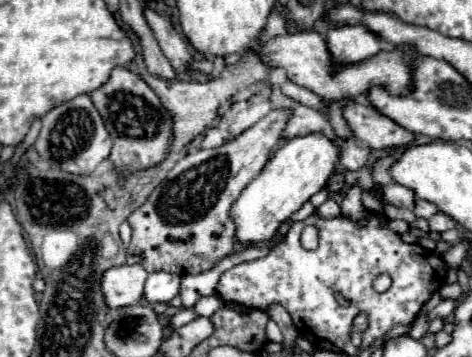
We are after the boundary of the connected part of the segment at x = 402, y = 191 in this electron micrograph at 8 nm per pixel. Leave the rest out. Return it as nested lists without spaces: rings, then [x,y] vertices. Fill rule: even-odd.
[[[400,184],[382,186],[380,188],[380,198],[384,198],[384,202],[392,202],[392,206],[404,206],[404,208],[414,206],[414,192],[400,186]]]

